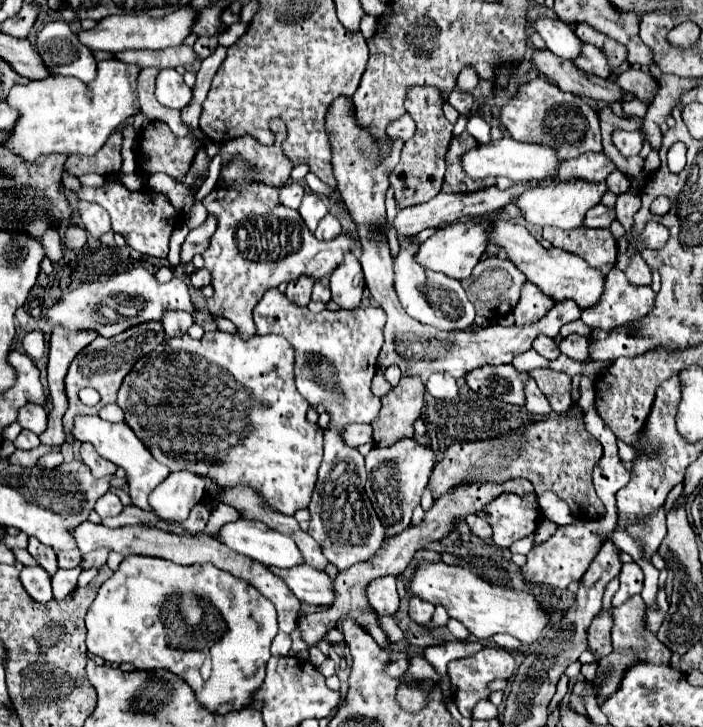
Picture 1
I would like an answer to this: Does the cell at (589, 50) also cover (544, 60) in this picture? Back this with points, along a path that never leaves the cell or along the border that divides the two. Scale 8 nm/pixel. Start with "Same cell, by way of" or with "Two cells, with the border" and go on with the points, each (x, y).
Two cells, with the border (573, 62), (573, 64), (576, 64), (580, 69), (583, 69), (588, 73), (597, 75), (598, 77), (607, 78)

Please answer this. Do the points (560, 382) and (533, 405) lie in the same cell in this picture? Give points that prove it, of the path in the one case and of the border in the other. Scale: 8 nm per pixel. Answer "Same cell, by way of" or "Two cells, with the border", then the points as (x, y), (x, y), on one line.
Two cells, with the border (530, 377), (534, 381), (536, 381), (538, 387), (540, 388), (540, 391), (546, 396), (546, 399), (549, 403), (549, 408), (552, 408), (552, 415)

